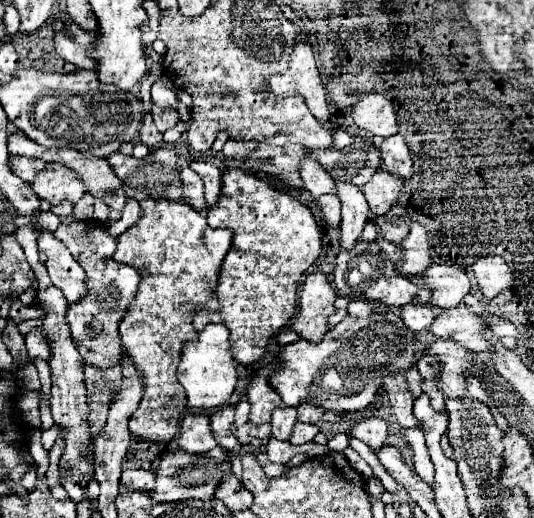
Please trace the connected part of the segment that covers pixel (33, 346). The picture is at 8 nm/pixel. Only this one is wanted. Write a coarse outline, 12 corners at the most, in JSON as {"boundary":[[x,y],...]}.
{"boundary":[[40,329],[30,331],[26,349],[30,361],[50,359],[50,347]]}

